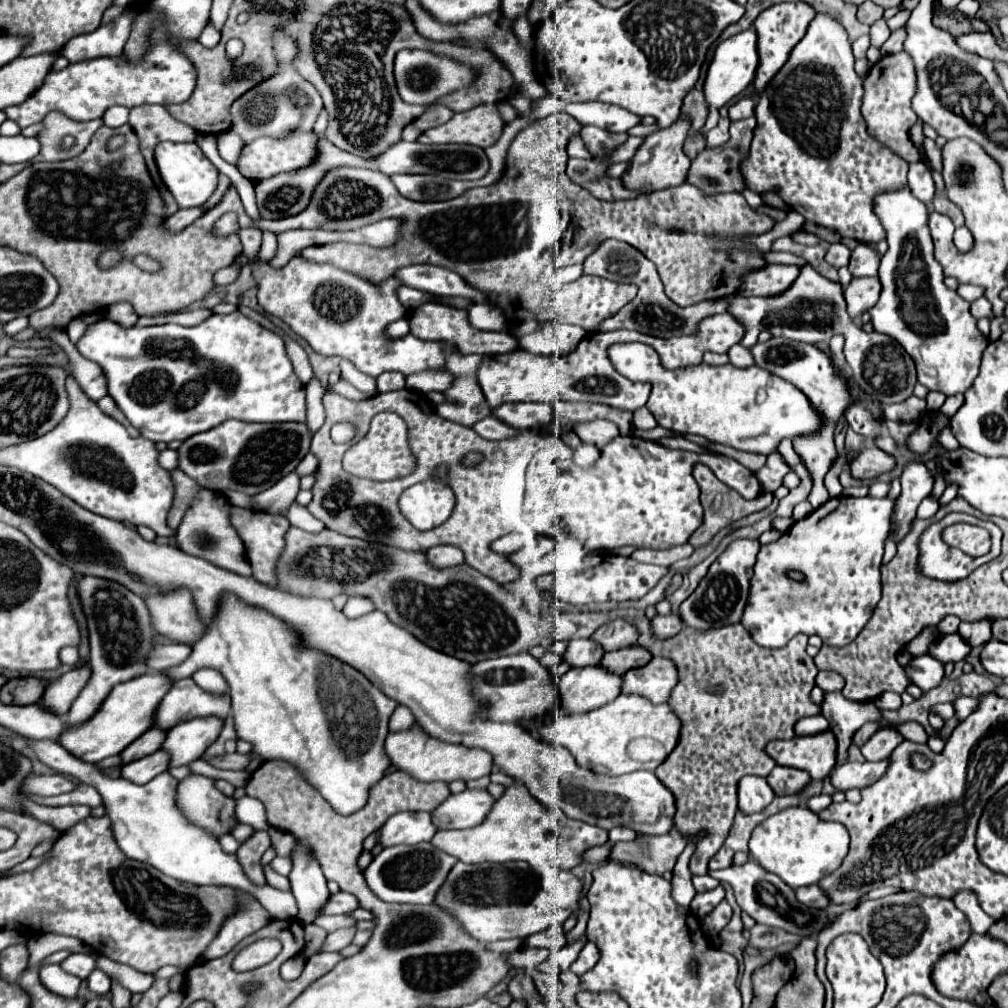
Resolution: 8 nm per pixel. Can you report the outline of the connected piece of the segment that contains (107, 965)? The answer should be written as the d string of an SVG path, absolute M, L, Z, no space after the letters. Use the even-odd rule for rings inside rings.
M96 957L96 969L102 969L104 973L108 973L110 979L114 979L118 985L128 989L130 993L144 993L154 981L152 975L140 973L132 967L110 961L108 957Z

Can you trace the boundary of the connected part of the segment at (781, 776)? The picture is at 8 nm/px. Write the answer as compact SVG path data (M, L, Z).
M776 765L766 779L778 797L796 795L812 781L806 771L802 771L802 769L798 771L798 769L782 767L782 765Z

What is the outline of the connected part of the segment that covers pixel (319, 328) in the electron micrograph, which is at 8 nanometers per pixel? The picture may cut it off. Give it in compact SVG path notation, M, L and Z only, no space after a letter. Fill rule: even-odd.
M256 227L238 229L238 237L244 245L244 255L252 259L254 277L258 281L258 305L282 319L296 335L320 355L338 355L352 361L362 373L378 377L384 371L400 371L402 375L414 375L422 371L444 371L446 359L456 351L448 341L422 341L414 335L390 341L384 337L388 323L402 319L406 309L398 301L394 289L400 281L394 277L374 285L372 281L338 269L330 263L306 261L304 257L292 257L284 269L272 269L268 263L254 261L254 255L262 243L262 231Z

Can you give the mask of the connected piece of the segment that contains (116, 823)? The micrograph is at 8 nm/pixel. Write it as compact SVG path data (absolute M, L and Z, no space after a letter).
M30 739L28 745L32 747L34 755L44 765L52 767L58 773L74 775L80 781L84 781L84 783L88 783L88 785L98 789L98 793L104 799L106 815L112 821L114 839L116 839L120 851L128 859L152 865L160 873L164 873L164 875L168 875L172 879L178 879L182 883L192 883L192 885L228 885L228 887L244 889L244 891L252 893L262 903L262 907L266 907L270 911L270 915L274 919L294 919L296 917L298 909L296 909L296 901L294 901L292 893L282 893L282 891L270 889L268 885L264 885L264 887L250 885L250 881L246 881L246 877L242 873L242 867L236 861L236 855L224 853L220 849L216 837L212 837L200 825L196 825L192 821L186 821L186 815L176 805L178 781L168 771L164 771L162 775L154 777L146 785L136 785L136 783L130 783L130 781L126 781L122 777L120 779L104 777L94 765L82 765L82 761L78 761L74 755L66 753L66 749L62 749L54 741Z

